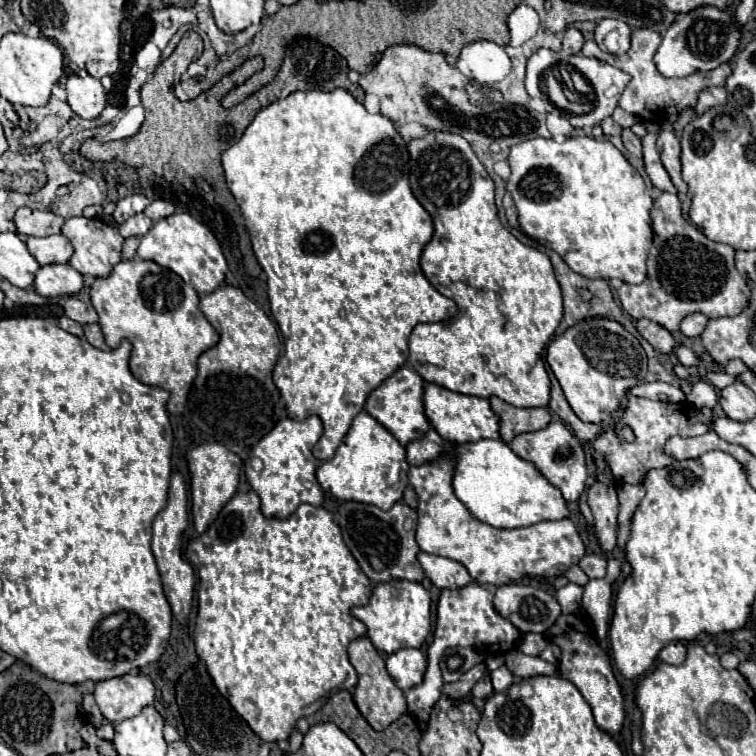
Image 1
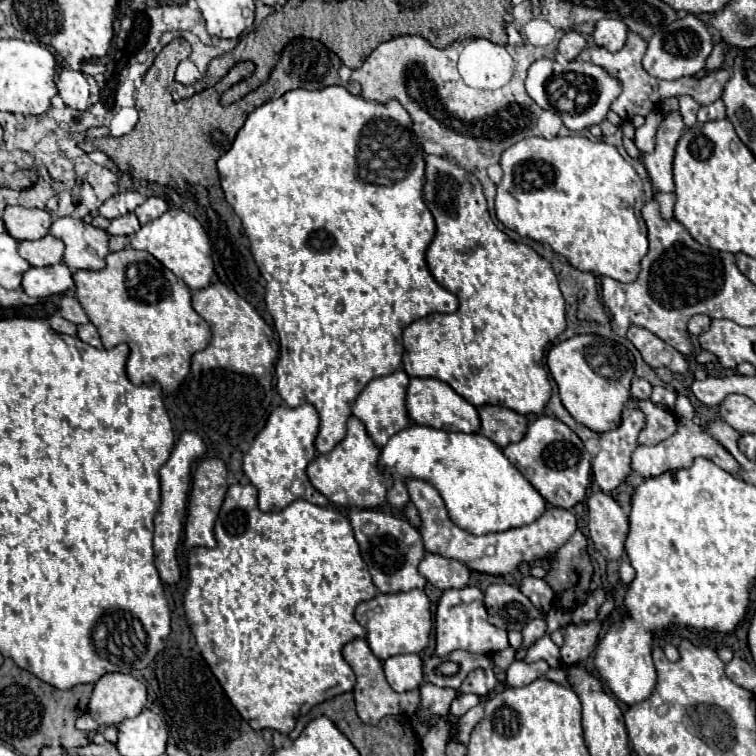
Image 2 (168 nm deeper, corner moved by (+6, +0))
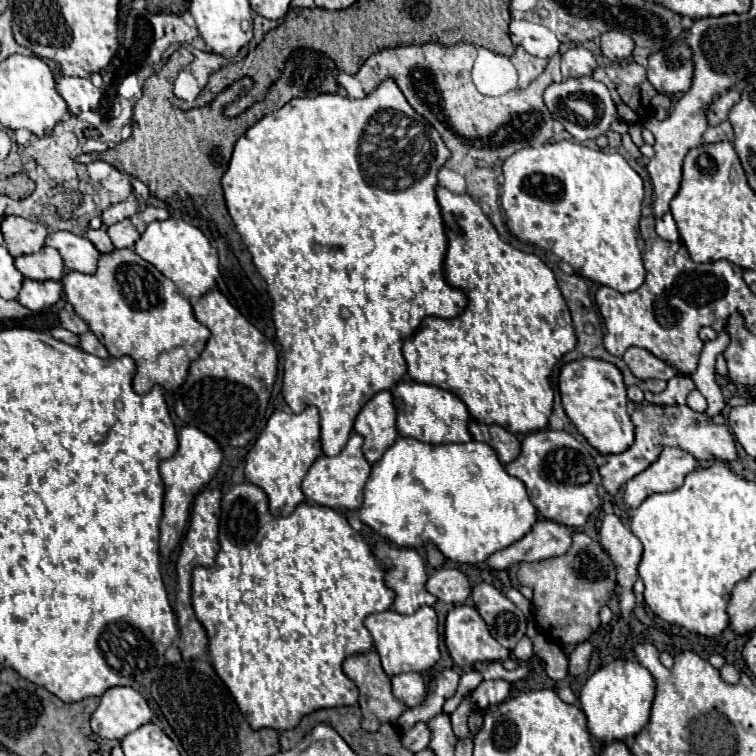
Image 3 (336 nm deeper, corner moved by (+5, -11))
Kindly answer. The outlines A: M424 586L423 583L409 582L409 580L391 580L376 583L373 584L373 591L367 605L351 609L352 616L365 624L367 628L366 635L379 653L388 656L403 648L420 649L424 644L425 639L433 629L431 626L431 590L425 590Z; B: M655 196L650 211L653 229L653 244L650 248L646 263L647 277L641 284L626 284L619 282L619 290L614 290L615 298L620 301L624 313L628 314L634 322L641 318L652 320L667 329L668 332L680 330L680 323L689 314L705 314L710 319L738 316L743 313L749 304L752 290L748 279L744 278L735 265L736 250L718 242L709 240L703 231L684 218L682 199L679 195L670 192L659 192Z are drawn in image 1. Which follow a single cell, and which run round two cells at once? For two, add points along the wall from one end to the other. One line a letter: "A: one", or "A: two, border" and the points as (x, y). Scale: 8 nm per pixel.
A: one
B: one

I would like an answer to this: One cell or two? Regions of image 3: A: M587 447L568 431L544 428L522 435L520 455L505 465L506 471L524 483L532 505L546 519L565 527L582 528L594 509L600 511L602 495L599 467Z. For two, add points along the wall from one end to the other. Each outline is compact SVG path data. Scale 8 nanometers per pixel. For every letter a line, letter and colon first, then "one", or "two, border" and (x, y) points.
A: one

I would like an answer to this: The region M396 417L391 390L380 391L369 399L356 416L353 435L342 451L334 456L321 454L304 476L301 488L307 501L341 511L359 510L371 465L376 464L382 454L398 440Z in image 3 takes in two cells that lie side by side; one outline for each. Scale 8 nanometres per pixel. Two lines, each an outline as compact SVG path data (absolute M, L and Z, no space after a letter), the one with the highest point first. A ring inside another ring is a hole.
M391 390L376 393L356 416L353 432L363 437L362 450L370 465L376 464L398 440L396 417Z
M353 432L345 447L338 455L321 454L316 458L301 483L302 492L309 502L336 510L359 510L363 502L363 492L369 479L371 465L364 458L363 437Z

